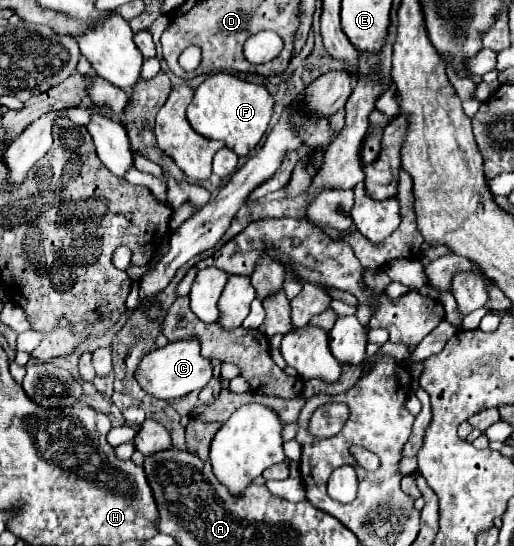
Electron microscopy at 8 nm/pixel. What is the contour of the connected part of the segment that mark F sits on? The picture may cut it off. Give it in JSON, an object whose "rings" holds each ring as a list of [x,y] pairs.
{"rings":[[[217,73],[205,79],[197,89],[191,105],[187,107],[187,119],[191,127],[203,137],[221,139],[237,155],[247,155],[261,141],[269,127],[273,113],[273,97],[263,85],[241,81],[229,73]]]}

